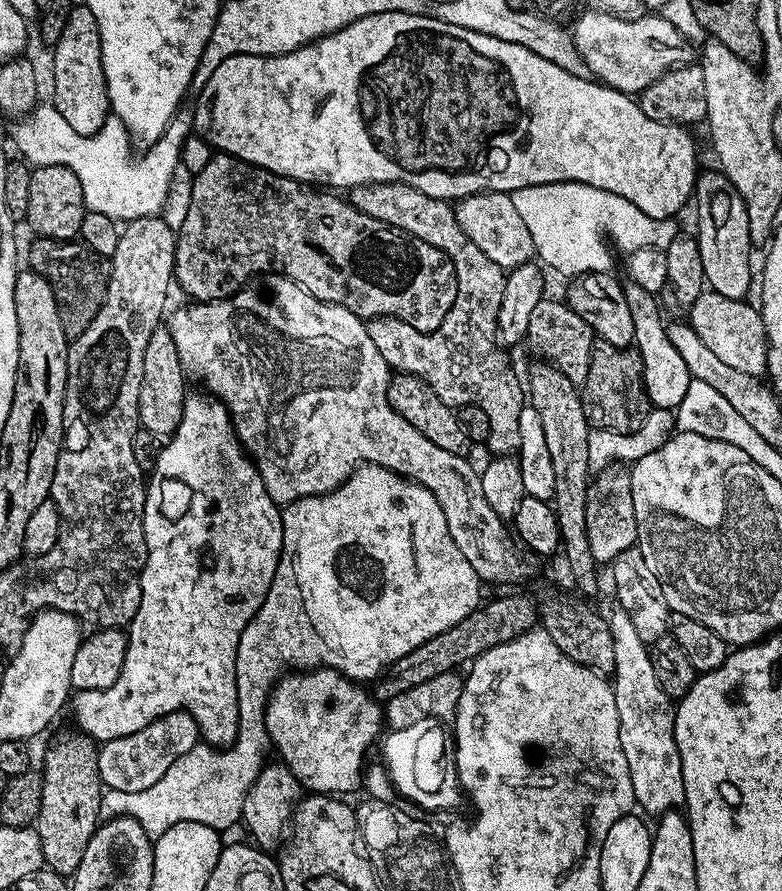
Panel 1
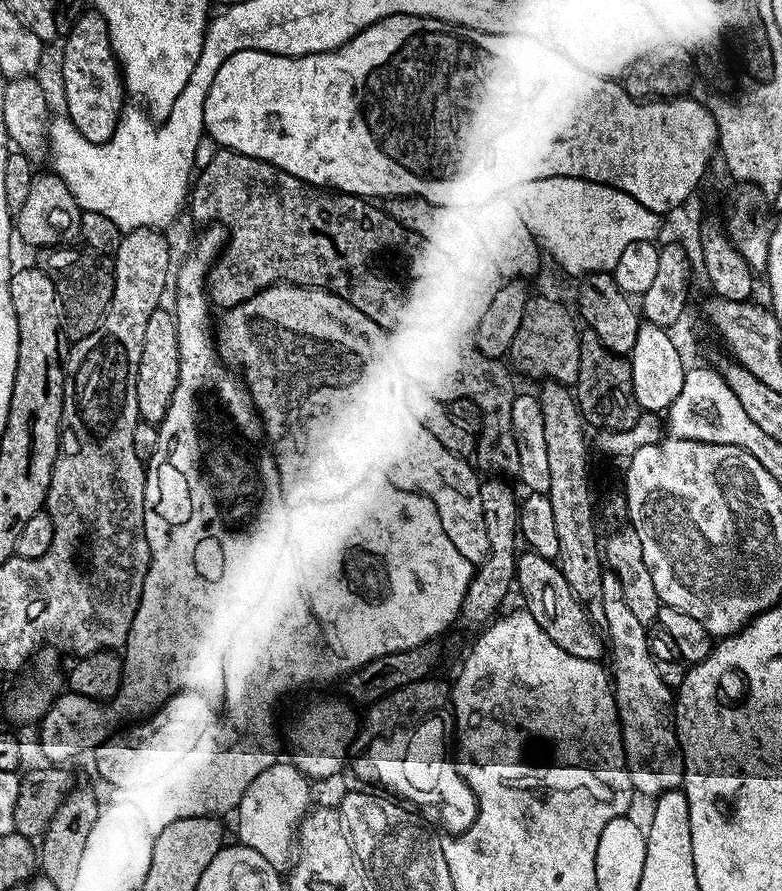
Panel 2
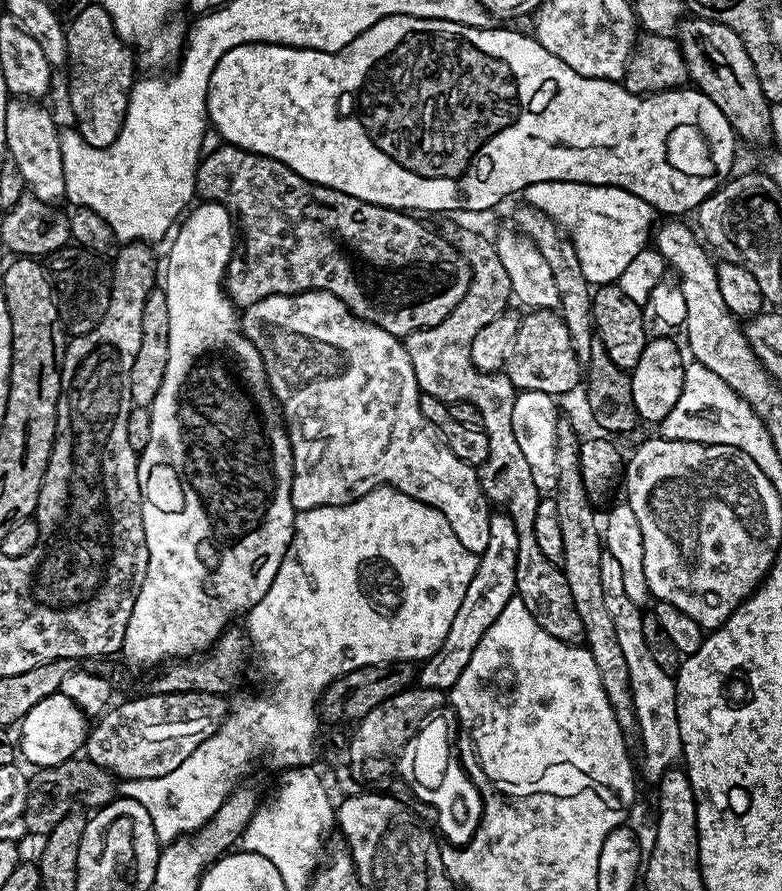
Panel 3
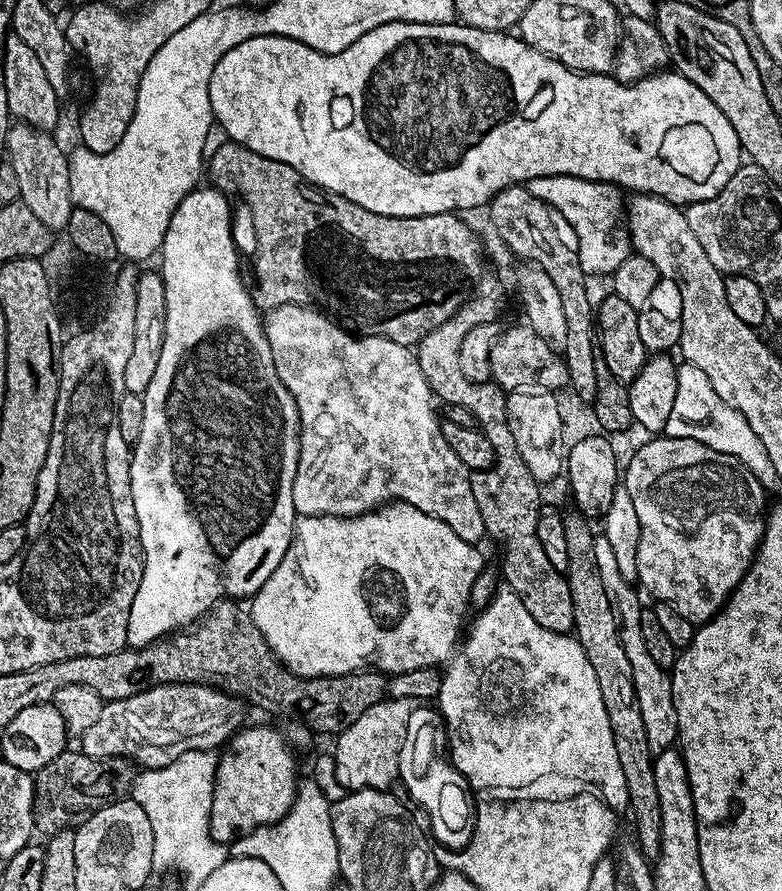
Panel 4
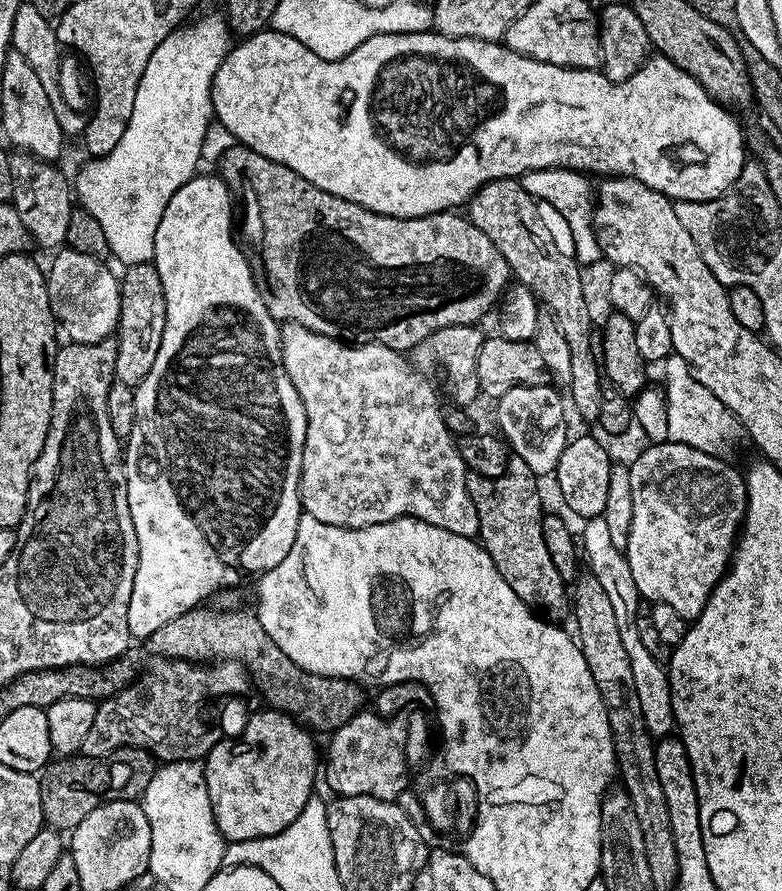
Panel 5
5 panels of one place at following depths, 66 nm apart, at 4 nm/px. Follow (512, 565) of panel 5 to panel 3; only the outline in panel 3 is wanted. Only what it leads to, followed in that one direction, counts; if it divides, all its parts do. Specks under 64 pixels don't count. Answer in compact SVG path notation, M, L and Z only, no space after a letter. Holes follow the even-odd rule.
M429 328L410 333L403 345L410 354L410 366L414 366L416 381L423 395L438 398L447 405L473 403L483 416L483 425L487 428L488 460L477 465L476 477L485 499L504 512L518 530L518 566L515 567L517 597L534 615L535 622L542 630L560 641L580 644L584 638L582 622L578 618L578 610L574 610L573 594L566 583L563 569L546 558L534 538L534 517L542 493L537 489L530 466L514 438L514 398L518 390L503 371L483 372L474 366L472 360L436 360L436 332L431 332Z

